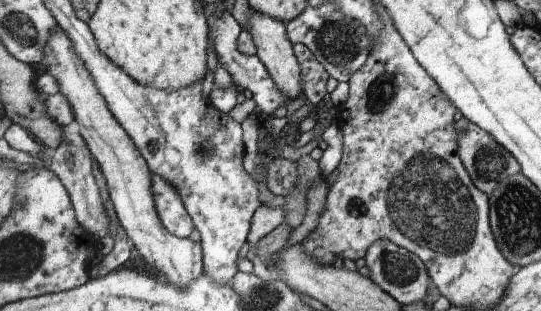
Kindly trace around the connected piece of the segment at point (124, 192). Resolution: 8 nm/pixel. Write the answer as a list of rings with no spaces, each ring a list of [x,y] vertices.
[[[59,25],[46,45],[42,63],[46,71],[57,79],[58,92],[64,94],[68,100],[81,136],[87,143],[93,159],[99,163],[107,181],[110,201],[114,204],[116,215],[126,235],[132,239],[144,261],[164,275],[168,283],[177,288],[186,288],[204,274],[201,242],[193,242],[189,237],[176,237],[164,227],[155,207],[152,175],[147,160],[135,146],[127,130],[115,115],[112,115],[111,108],[96,87],[95,78],[91,71],[88,71],[87,64],[78,55],[68,34]]]

